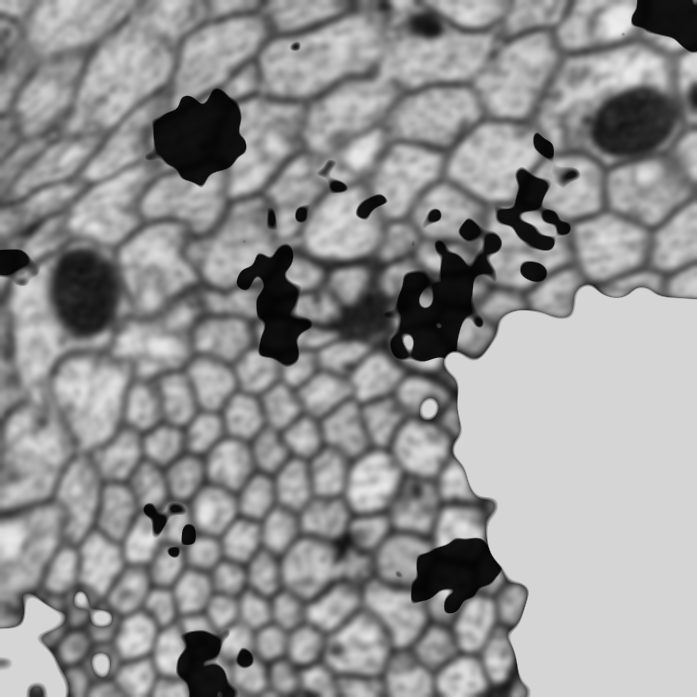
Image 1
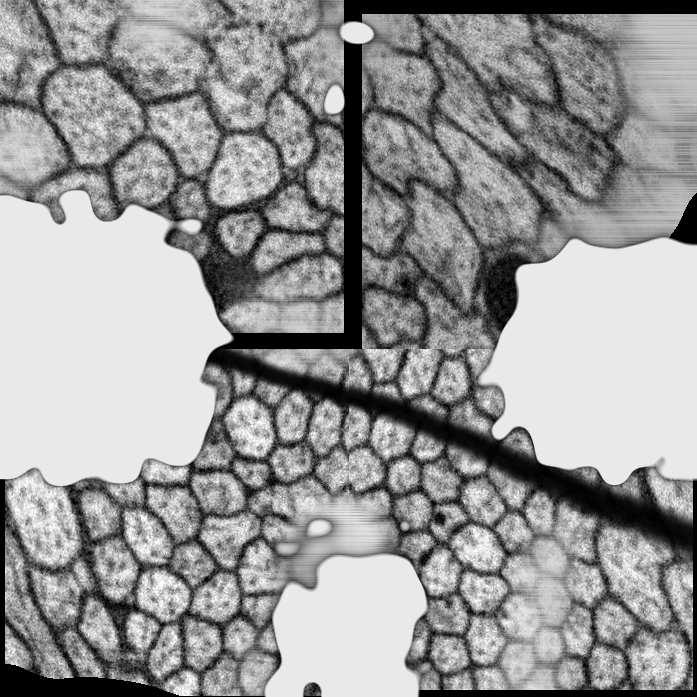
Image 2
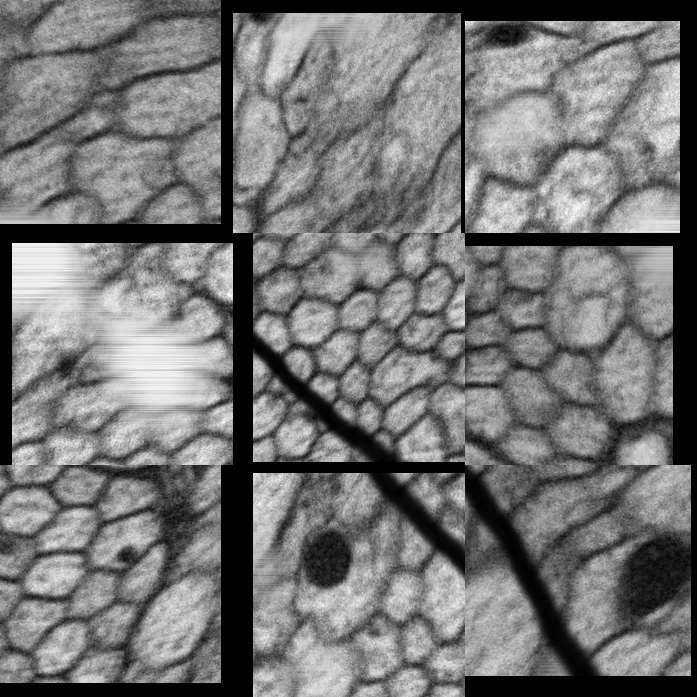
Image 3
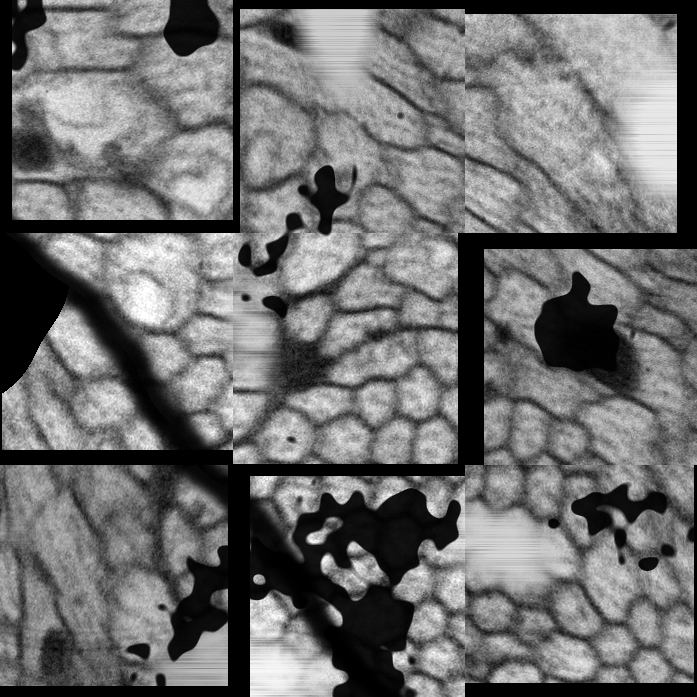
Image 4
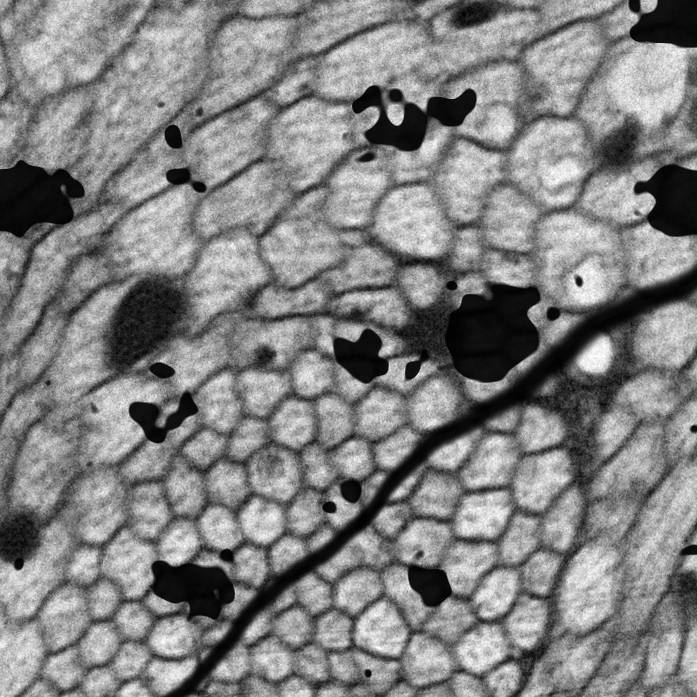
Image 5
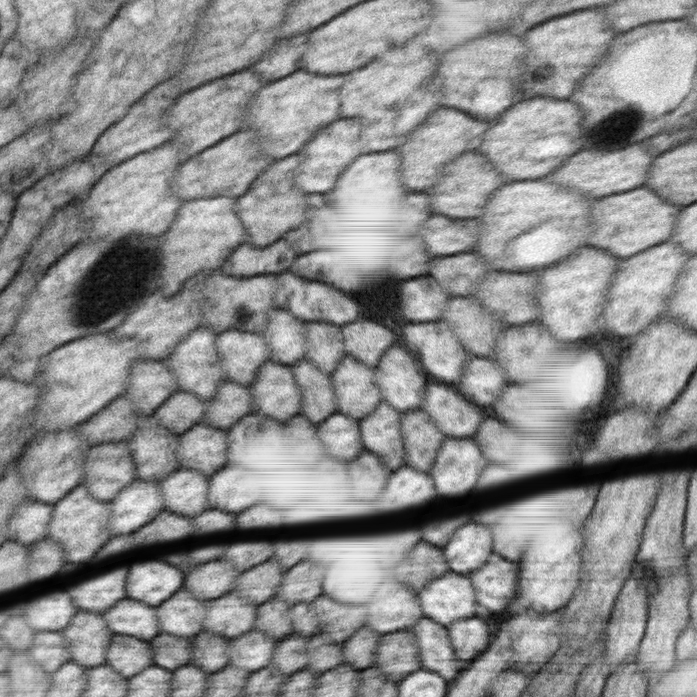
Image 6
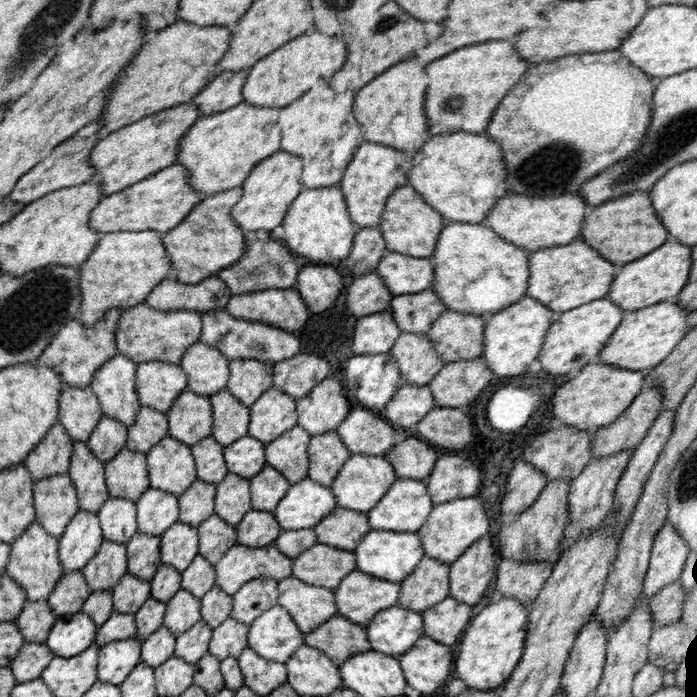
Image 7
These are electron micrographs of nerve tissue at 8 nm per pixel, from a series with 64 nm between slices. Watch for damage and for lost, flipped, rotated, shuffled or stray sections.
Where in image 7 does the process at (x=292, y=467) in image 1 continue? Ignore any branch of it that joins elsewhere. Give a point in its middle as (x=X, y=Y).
(x=232, y=501)

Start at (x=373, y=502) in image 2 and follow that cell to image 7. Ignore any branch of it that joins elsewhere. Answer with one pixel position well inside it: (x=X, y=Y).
(x=165, y=583)

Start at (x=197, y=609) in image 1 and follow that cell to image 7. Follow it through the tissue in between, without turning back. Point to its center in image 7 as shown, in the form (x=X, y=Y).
(x=130, y=595)

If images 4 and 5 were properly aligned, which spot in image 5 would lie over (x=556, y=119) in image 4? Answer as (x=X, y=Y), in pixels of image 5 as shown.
(x=161, y=65)

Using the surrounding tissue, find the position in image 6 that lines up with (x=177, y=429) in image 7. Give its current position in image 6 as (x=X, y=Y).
(x=259, y=405)

